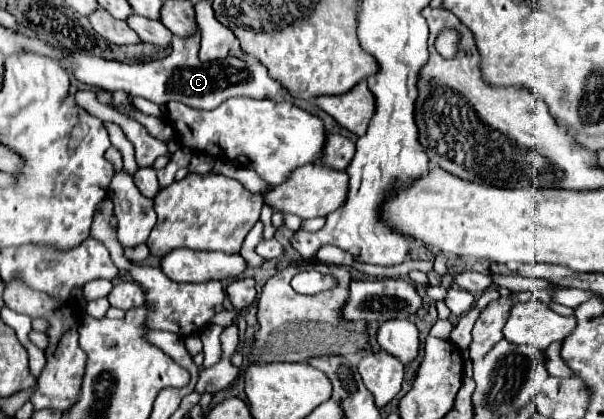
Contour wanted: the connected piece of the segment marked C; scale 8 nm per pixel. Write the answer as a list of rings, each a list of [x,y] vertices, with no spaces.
[[[173,35],[172,52],[163,60],[151,60],[143,64],[121,64],[103,60],[89,54],[71,52],[69,70],[73,70],[79,82],[103,88],[103,90],[123,90],[133,96],[143,96],[155,104],[167,104],[171,100],[179,100],[191,108],[213,110],[221,102],[233,96],[247,96],[247,98],[277,98],[283,92],[283,86],[267,74],[263,64],[247,64],[239,58],[225,58],[217,62],[201,62],[199,60],[199,38],[181,40]]]

